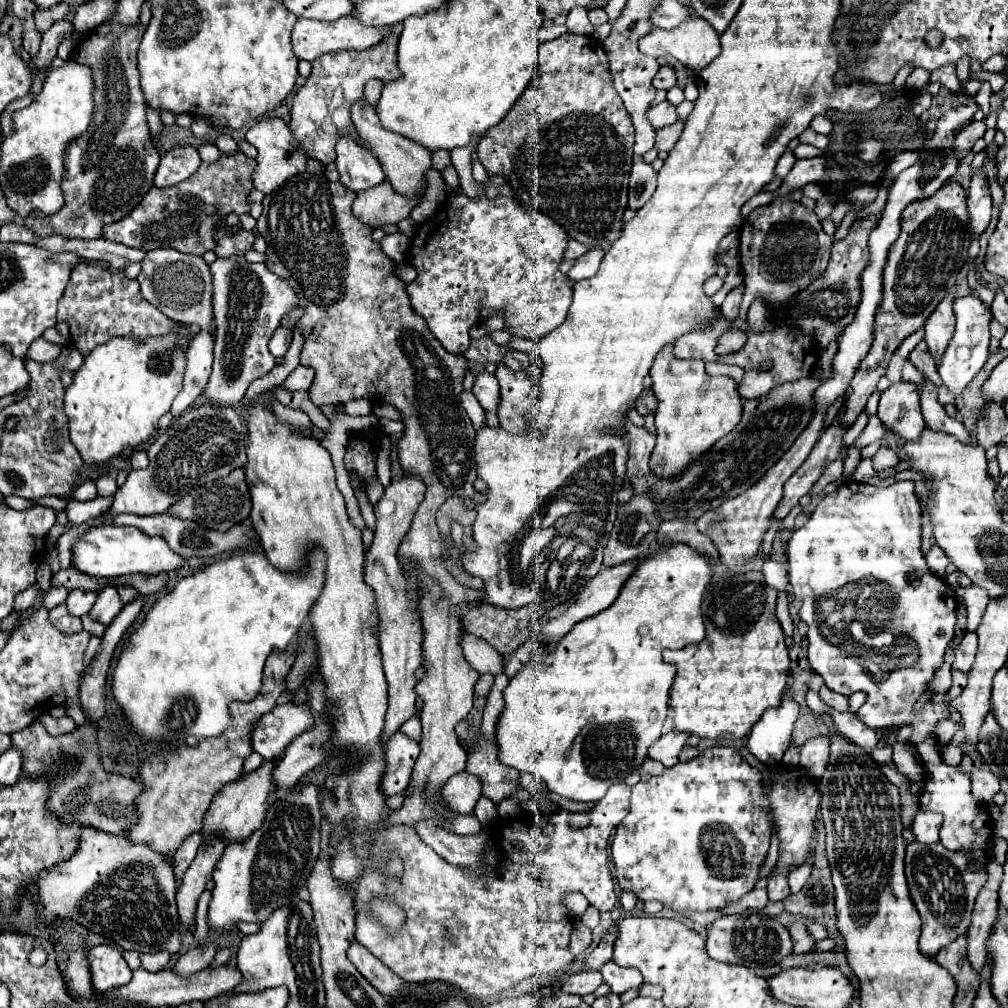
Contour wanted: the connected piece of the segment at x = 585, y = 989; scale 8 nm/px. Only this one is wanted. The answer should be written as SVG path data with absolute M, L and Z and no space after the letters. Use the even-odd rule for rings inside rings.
M581 970L575 974L569 974L563 980L561 990L567 994L577 994L577 996L585 996L589 992L593 992L599 984L601 984L601 972L599 970Z

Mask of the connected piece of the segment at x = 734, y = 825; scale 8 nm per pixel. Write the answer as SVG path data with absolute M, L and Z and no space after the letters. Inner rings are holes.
M717 746L713 748L713 758L693 758L689 762L679 762L673 768L667 768L663 774L649 778L647 782L639 782L633 786L631 792L631 810L629 814L623 818L623 822L617 826L615 830L615 838L611 842L611 850L613 850L613 862L615 862L615 876L617 882L623 890L631 890L637 894L637 898L641 900L657 900L661 902L665 908L673 910L673 912L705 912L705 910L719 910L725 904L737 902L741 896L745 896L747 892L753 890L757 878L759 878L759 868L763 866L765 858L767 858L767 850L769 850L769 838L771 838L771 816L767 814L767 798L763 798L763 786L759 786L759 770L755 766L751 766L735 748L723 748Z

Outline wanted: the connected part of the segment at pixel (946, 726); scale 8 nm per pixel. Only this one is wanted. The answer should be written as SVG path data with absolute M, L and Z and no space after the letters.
M953 720L939 722L939 726L937 726L937 738L939 738L939 742L949 744L949 740L955 734L955 730L959 730L959 728L961 728L961 722L953 722Z

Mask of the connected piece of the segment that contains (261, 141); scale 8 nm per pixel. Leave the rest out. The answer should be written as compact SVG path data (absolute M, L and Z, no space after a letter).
M267 118L267 120L259 120L257 124L253 124L245 138L247 144L257 148L257 158L255 158L255 176L253 176L253 188L269 194L275 188L279 188L287 178L295 176L295 174L303 174L305 172L305 162L307 162L307 154L303 150L297 150L299 144L295 142L289 126L279 120L279 118Z

